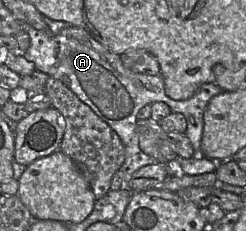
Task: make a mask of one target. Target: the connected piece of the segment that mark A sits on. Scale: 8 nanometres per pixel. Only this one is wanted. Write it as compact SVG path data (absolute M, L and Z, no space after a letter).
M69 25L58 34L46 34L33 27L27 27L30 45L23 56L34 63L36 70L60 80L84 104L113 129L121 139L125 148L125 161L119 171L122 171L123 185L126 187L135 171L143 166L154 164L153 159L144 154L138 143L136 131L137 115L140 109L155 102L165 103L171 112L180 113L186 120L185 136L190 141L194 156L189 159L176 157L173 164L173 174L177 170L185 175L201 175L216 171L219 162L212 161L202 155L201 141L203 134L203 116L211 98L222 90L215 83L203 84L196 93L187 100L173 100L165 94L162 76L135 73L124 67L121 58L93 39L84 29Z

